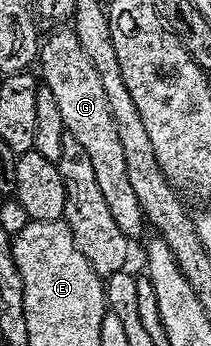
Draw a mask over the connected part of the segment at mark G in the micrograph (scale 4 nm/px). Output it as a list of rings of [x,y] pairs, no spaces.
[[[54,28],[50,35],[43,37],[40,42],[37,61],[42,64],[42,74],[40,73],[41,81],[52,92],[53,98],[56,100],[56,105],[60,107],[60,117],[64,120],[64,128],[67,134],[71,134],[73,138],[84,144],[84,152],[88,152],[88,160],[92,160],[92,172],[96,172],[96,184],[100,184],[100,193],[104,195],[104,201],[108,204],[108,212],[112,212],[112,220],[116,220],[116,228],[120,228],[120,232],[127,240],[135,240],[142,234],[142,229],[147,229],[147,221],[142,217],[142,209],[140,208],[140,200],[136,200],[136,192],[132,189],[132,184],[128,180],[128,168],[124,161],[124,148],[120,145],[120,132],[116,132],[116,122],[112,116],[112,108],[108,104],[108,96],[104,93],[104,86],[100,84],[100,74],[96,72],[96,68],[92,68],[92,60],[88,60],[84,48],[80,48],[80,40],[74,35],[73,29],[70,28]]]

